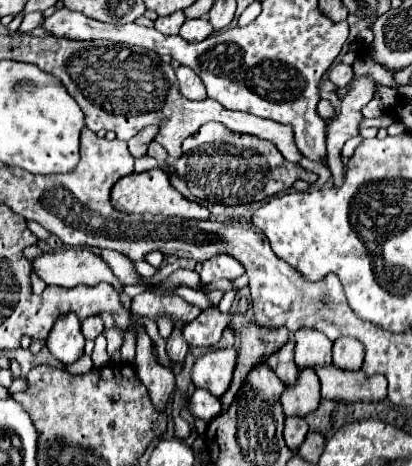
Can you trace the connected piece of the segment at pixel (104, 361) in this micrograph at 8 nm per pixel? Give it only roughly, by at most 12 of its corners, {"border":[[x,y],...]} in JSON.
{"border":[[104,334],[95,339],[91,355],[96,369],[110,362]]}

